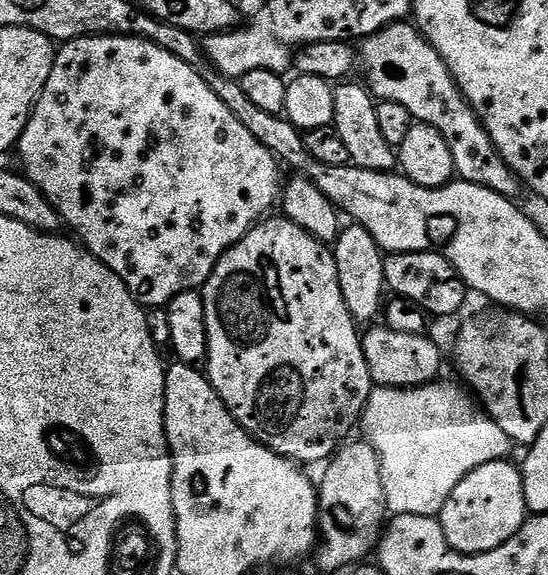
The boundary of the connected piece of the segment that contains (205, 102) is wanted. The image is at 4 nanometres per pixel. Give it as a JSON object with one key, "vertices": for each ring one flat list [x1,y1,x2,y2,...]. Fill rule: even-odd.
{"vertices":[[82,36,66,41,56,51,49,82,45,82,43,91,35,102,35,109,19,139,18,152,23,159,22,171,27,179,39,187,45,198,49,198,64,225,76,232,74,235,81,241,82,247,96,256,102,264,109,266,109,270,113,270,113,274,117,274,121,282,125,282,127,289,147,310,162,309,177,294,202,289,213,274,215,263,254,224,264,219,274,204,276,207,281,196,280,161,269,150,265,150,265,146,261,146,261,142,257,142,257,138,253,138,253,134,249,134,249,130,245,130,241,122,237,122,235,115,229,111,229,106,225,106,225,102,217,98,215,91,205,82,205,78,201,78,201,74,197,74,194,66,189,62,181,62,177,54,169,54,169,50,161,50,161,46,153,42,132,36]]}

